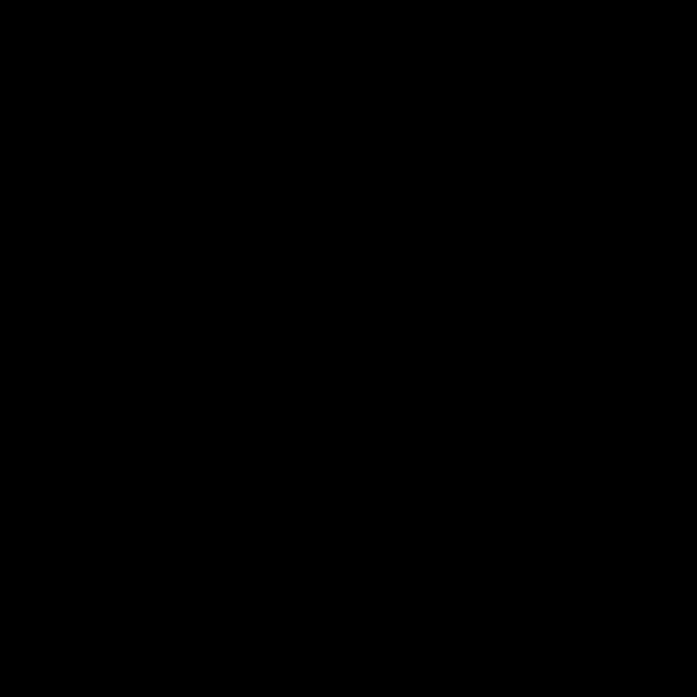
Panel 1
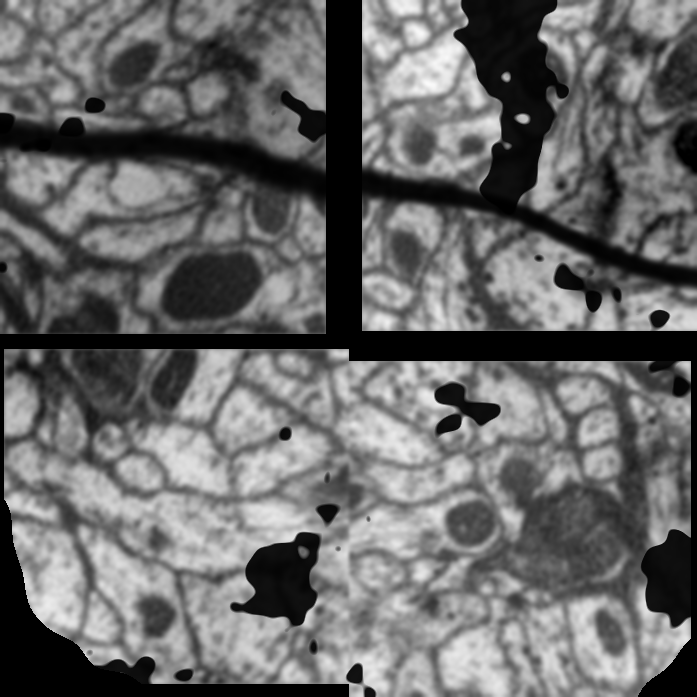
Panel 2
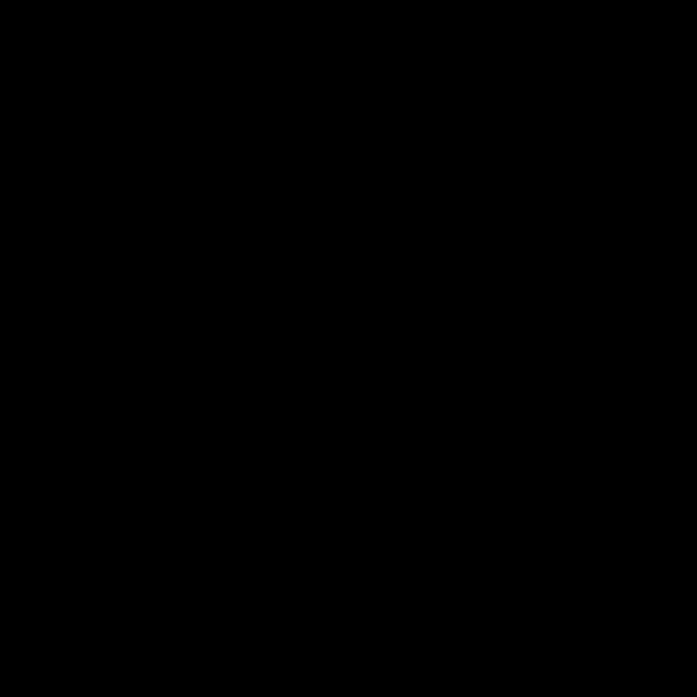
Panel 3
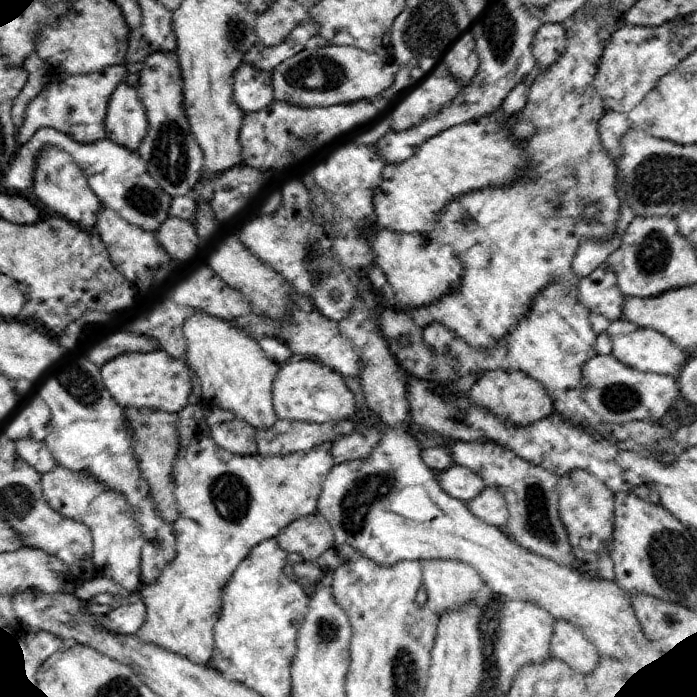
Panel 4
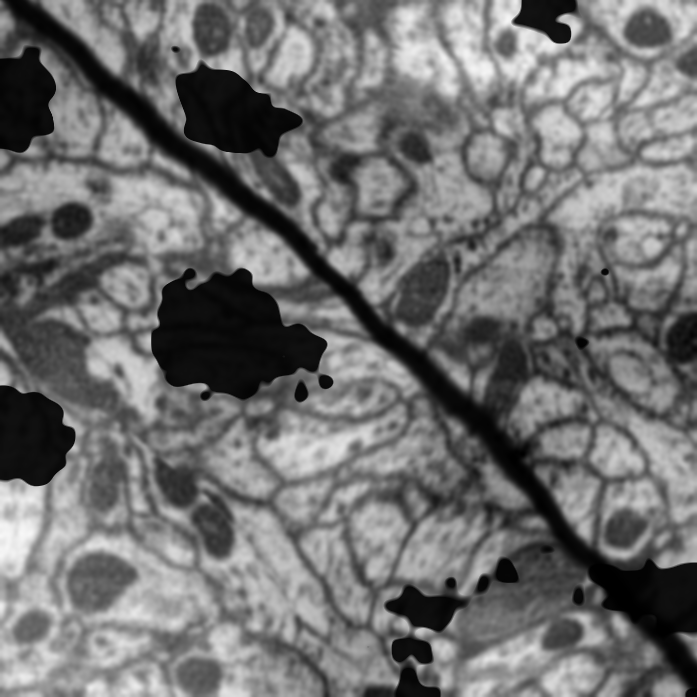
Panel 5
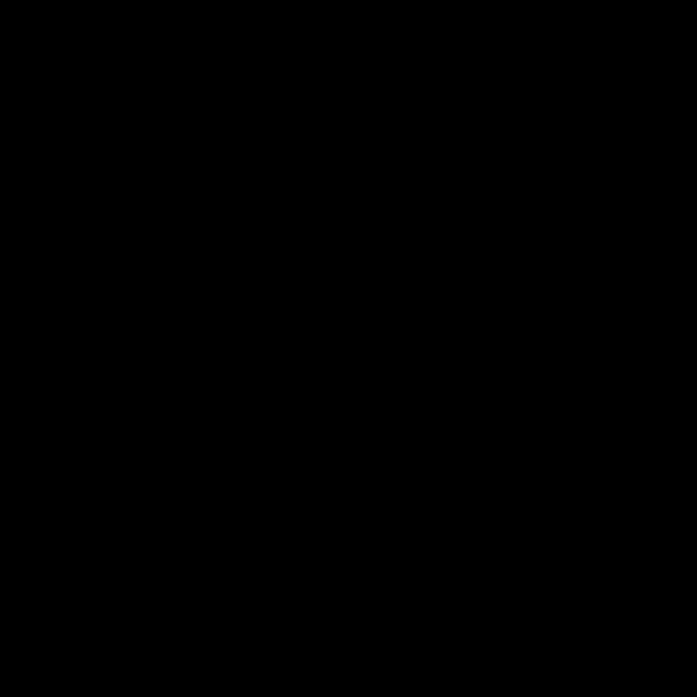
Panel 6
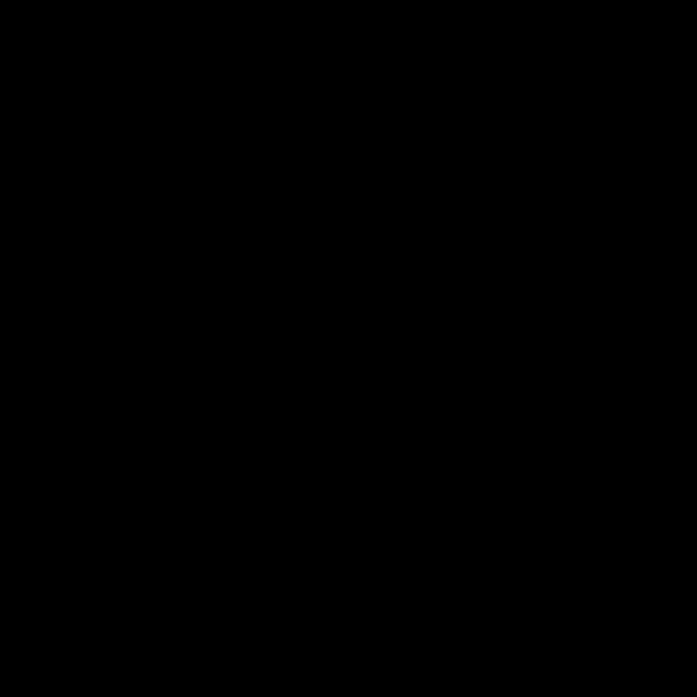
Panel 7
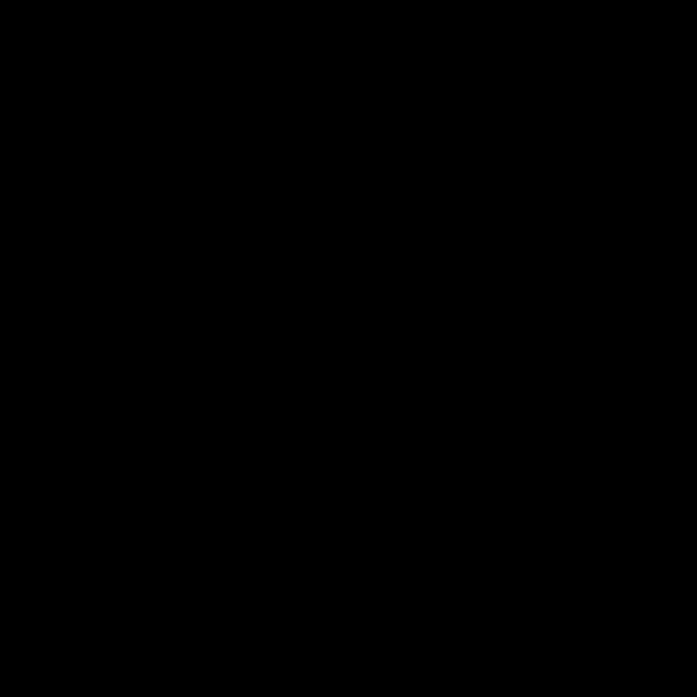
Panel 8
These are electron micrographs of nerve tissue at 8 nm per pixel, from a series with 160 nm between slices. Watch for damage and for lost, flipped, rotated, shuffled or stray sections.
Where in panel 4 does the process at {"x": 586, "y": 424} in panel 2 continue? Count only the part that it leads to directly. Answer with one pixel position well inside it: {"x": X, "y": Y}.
{"x": 460, "y": 482}

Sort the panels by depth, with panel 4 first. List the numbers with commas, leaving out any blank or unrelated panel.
4, 2, 5

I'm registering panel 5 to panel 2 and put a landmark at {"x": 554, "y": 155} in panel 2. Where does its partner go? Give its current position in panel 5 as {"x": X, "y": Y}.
{"x": 345, "y": 151}

